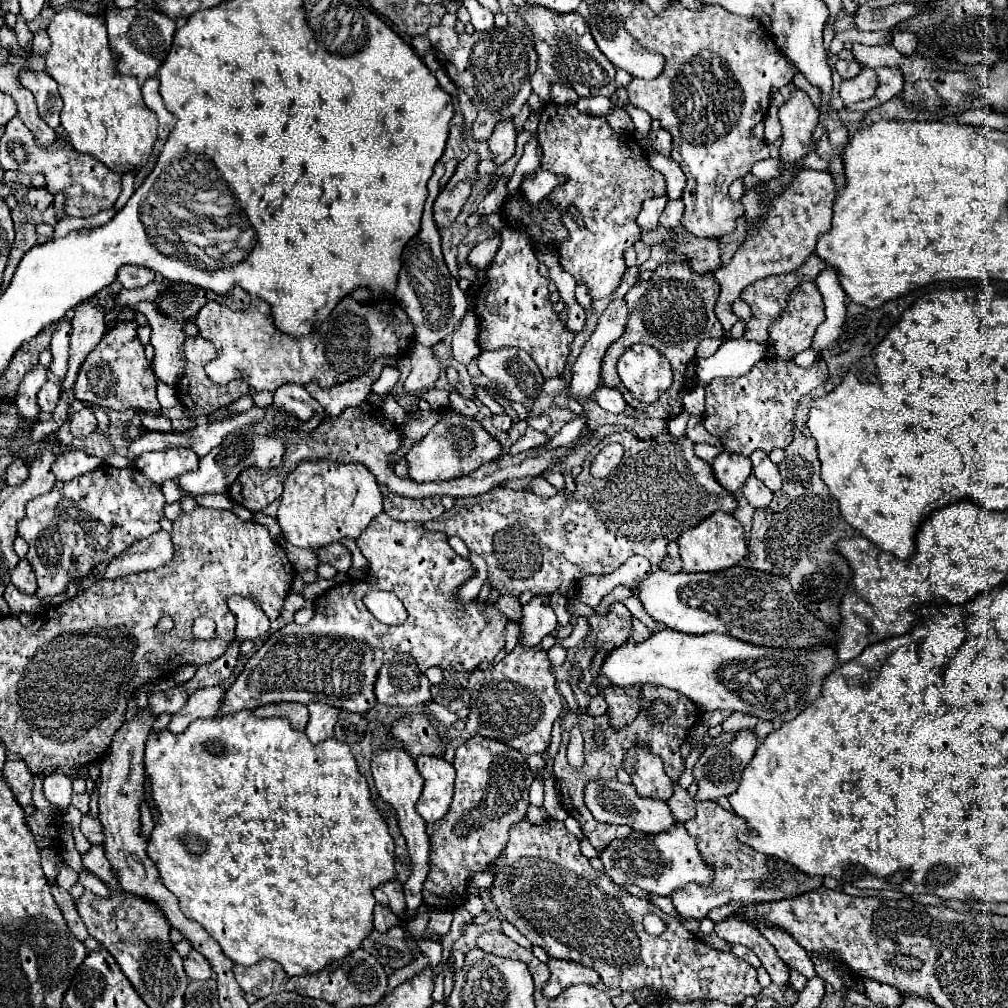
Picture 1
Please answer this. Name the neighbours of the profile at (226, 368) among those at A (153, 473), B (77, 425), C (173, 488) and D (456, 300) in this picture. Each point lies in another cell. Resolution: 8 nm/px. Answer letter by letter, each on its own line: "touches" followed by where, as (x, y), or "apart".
A: apart
B: apart
C: apart
D: touches (407, 315)

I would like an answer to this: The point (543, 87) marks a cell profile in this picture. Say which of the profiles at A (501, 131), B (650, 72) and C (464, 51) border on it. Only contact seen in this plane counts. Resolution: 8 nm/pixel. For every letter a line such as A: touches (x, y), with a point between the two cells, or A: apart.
A: apart
B: touches (598, 47)
C: touches (536, 66)

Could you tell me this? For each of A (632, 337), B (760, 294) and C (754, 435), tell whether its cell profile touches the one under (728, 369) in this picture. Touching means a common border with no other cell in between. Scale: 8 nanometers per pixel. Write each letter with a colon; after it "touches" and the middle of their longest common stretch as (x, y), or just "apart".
A: touches (696, 373)
B: touches (755, 340)
C: touches (737, 376)

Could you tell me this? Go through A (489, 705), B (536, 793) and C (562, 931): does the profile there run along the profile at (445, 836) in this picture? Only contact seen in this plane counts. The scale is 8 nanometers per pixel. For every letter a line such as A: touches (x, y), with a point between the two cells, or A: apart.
A: touches (500, 742)
B: touches (529, 790)
C: touches (505, 842)

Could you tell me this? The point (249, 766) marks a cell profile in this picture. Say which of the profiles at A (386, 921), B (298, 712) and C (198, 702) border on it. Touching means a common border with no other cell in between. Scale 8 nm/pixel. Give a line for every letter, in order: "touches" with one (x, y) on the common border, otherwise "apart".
A: touches (373, 914)
B: touches (277, 716)
C: touches (190, 723)

